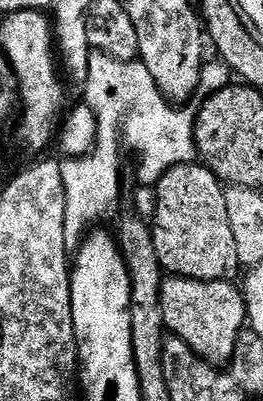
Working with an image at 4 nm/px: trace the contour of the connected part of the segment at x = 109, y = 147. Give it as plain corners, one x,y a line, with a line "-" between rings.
95,50
89,51
88,81
84,84
84,96
88,107
98,110
100,132
96,147
87,156
68,158
61,163
62,182
65,184
66,212
64,229
69,249
79,249
92,223
120,196
120,139
123,138
134,151
140,152
140,176
145,185
156,185
166,173
179,164
191,164
197,159
196,112
188,106
173,106
158,90
150,70
143,60
115,60

